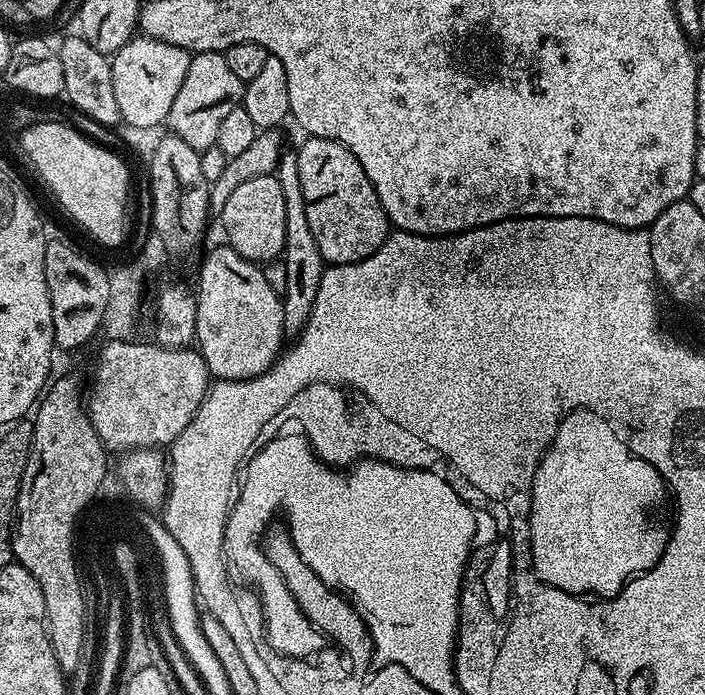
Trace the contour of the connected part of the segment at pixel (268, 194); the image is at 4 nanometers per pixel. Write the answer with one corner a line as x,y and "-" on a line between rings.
275,175
250,178
226,198
226,206
218,213
218,220
224,223
227,243
238,254
253,262
267,262
277,259
284,251
286,238
286,202
282,198
282,186

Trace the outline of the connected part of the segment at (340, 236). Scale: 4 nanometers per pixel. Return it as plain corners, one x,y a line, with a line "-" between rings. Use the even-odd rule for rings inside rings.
311,136
296,150
298,178
306,202
306,220
327,265
350,265
376,253
388,239
392,223
366,177
362,164
350,150
333,139

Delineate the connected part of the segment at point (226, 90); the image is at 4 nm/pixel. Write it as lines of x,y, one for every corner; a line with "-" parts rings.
198,52
192,56
190,70
186,70
186,78
182,78
182,86
174,97
174,106
170,106
170,114
166,121
170,132
194,151
203,152
206,148
215,148
218,138
218,126
222,126
222,118
230,114
230,110
241,107
244,99
245,81
233,74
226,62
223,52

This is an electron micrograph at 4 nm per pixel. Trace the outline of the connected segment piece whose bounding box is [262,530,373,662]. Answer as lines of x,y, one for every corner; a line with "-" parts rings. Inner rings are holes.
269,531
263,537
262,547
264,553
268,555
269,562
276,567
278,574
282,574
290,594
294,594
298,606
304,611
308,621
315,628
319,628
321,633
331,643
333,640
341,648
339,651
347,656
348,659
354,659
358,662
371,661
373,651
371,634
368,632
368,626
365,624
365,617
357,612
356,605
352,603
348,596
327,585
310,568
302,558
302,554
298,554
298,550
287,531
271,532

